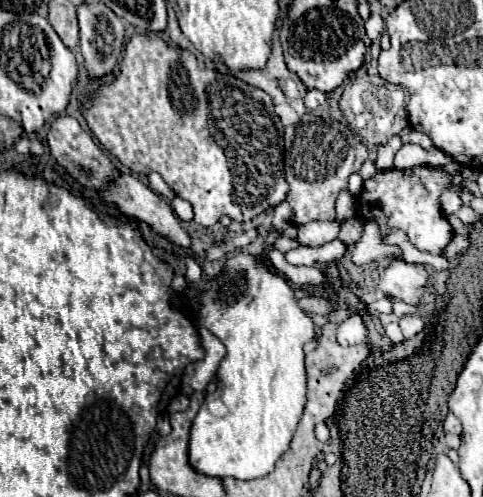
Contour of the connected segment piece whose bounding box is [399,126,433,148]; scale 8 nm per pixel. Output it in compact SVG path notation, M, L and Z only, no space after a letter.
M405 126L405 128L399 132L399 138L403 140L403 144L419 144L421 148L433 148L433 142L431 142L425 134L413 130L411 126Z

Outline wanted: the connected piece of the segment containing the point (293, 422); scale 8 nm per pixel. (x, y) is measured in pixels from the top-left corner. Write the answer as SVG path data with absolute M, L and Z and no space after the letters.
M237 254L235 258L227 260L223 274L211 282L211 288L203 294L201 300L201 322L225 344L227 356L217 370L215 392L205 395L203 406L191 424L187 450L191 468L199 474L207 474L213 478L263 478L275 468L277 458L289 448L291 436L303 414L303 344L313 340L315 336L313 322L297 306L293 288L289 286L287 278L279 276L269 266L261 264L249 254Z

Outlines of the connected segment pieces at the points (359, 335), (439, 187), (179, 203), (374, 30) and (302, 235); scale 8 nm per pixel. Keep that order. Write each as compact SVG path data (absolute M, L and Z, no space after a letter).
M359 314L351 316L349 320L345 320L341 326L339 326L339 332L337 332L337 340L341 346L351 346L351 344L359 344L359 342L365 342L367 340L367 330L363 326L363 318Z
M415 166L409 170L383 170L373 178L363 182L361 192L357 194L357 214L363 220L375 220L379 224L381 236L387 236L391 230L403 230L409 242L423 252L441 254L441 250L451 242L453 228L443 214L441 194L447 190L467 190L463 184L455 184L453 176L437 166Z
M179 196L173 198L173 210L175 214L181 218L181 220L191 220L193 218L193 210L191 210L191 204Z
M371 14L371 18L365 22L365 32L367 32L367 38L369 42L377 42L383 34L383 20L379 14Z
M315 220L315 222L309 222L305 226L299 228L299 244L303 246L309 246L309 248L321 248L325 244L329 244L331 240L335 240L333 232L337 234L339 232L339 222L321 222L321 220Z

